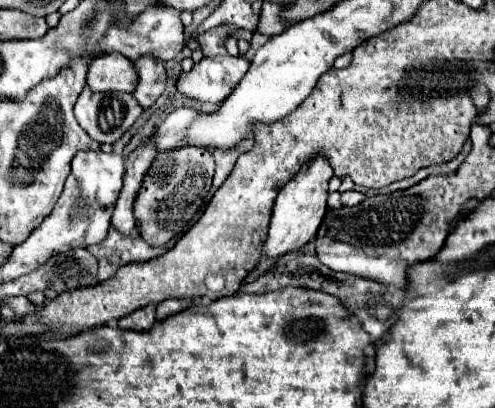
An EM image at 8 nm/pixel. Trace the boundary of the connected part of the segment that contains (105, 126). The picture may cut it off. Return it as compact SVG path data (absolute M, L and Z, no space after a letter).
M85 87L75 103L79 125L99 143L115 143L141 113L131 93L93 93Z

